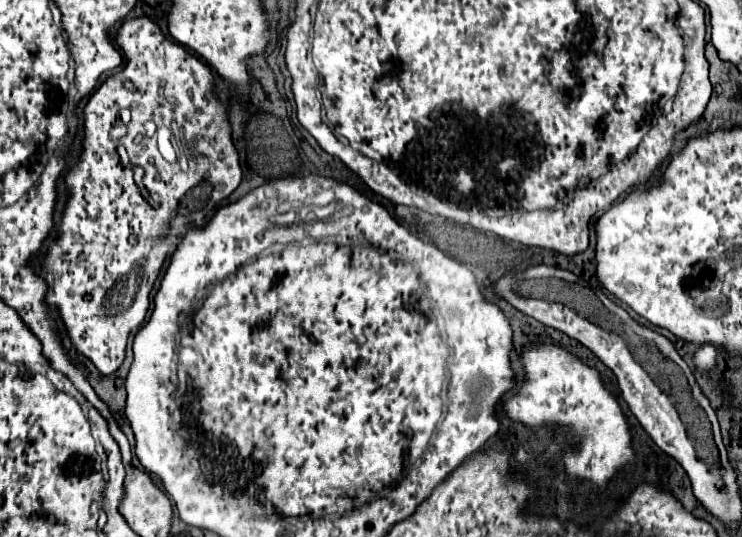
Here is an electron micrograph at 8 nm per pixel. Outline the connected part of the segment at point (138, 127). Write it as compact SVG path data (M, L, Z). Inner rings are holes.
M150 17L126 19L116 33L116 43L126 57L124 69L108 77L90 95L84 107L82 153L78 157L78 163L64 177L64 183L68 187L68 201L58 227L58 239L50 243L46 255L40 259L39 263L48 286L46 302L49 314L53 308L57 310L76 351L86 359L90 359L102 375L112 375L122 365L126 357L128 337L132 329L138 329L146 317L146 311L150 305L150 291L160 273L164 259L172 255L178 241L184 237L188 229L206 225L208 217L214 213L218 203L224 201L242 181L240 157L232 143L232 125L230 125L226 107L214 95L212 69L206 63L202 63L190 49L168 39ZM120 107L128 107L132 111L132 119L126 125L128 129L126 137L114 141L110 137L110 129L116 123L116 115ZM176 119L180 121L182 128L178 129L177 124L174 124L173 127L177 129L173 135L169 127ZM144 121L156 123L157 129L154 135L156 135L158 147L156 147L156 139L146 139L146 133L142 129ZM120 141L124 143L124 147L128 147L132 165L140 165L144 169L148 167L148 181L150 179L154 181L156 173L158 175L166 173L164 177L168 179L168 187L162 189L162 193L150 191L150 199L146 199L140 193L138 185L132 179L132 169L120 167L120 161L116 155L116 145ZM172 142L180 146L186 155L185 158L189 158L191 163L196 163L194 167L196 171L190 171L194 173L192 181L196 181L196 185L190 187L190 173L188 175L184 173L184 177L180 177L180 171L172 169L172 150L175 149ZM164 159L171 162L168 163L168 169L164 171L164 165L162 169L156 169L158 163L166 163Z

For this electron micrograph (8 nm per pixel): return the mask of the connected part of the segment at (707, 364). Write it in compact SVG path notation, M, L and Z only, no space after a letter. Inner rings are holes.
M702 345L694 353L692 361L698 369L714 369L716 367L716 347L714 345Z

